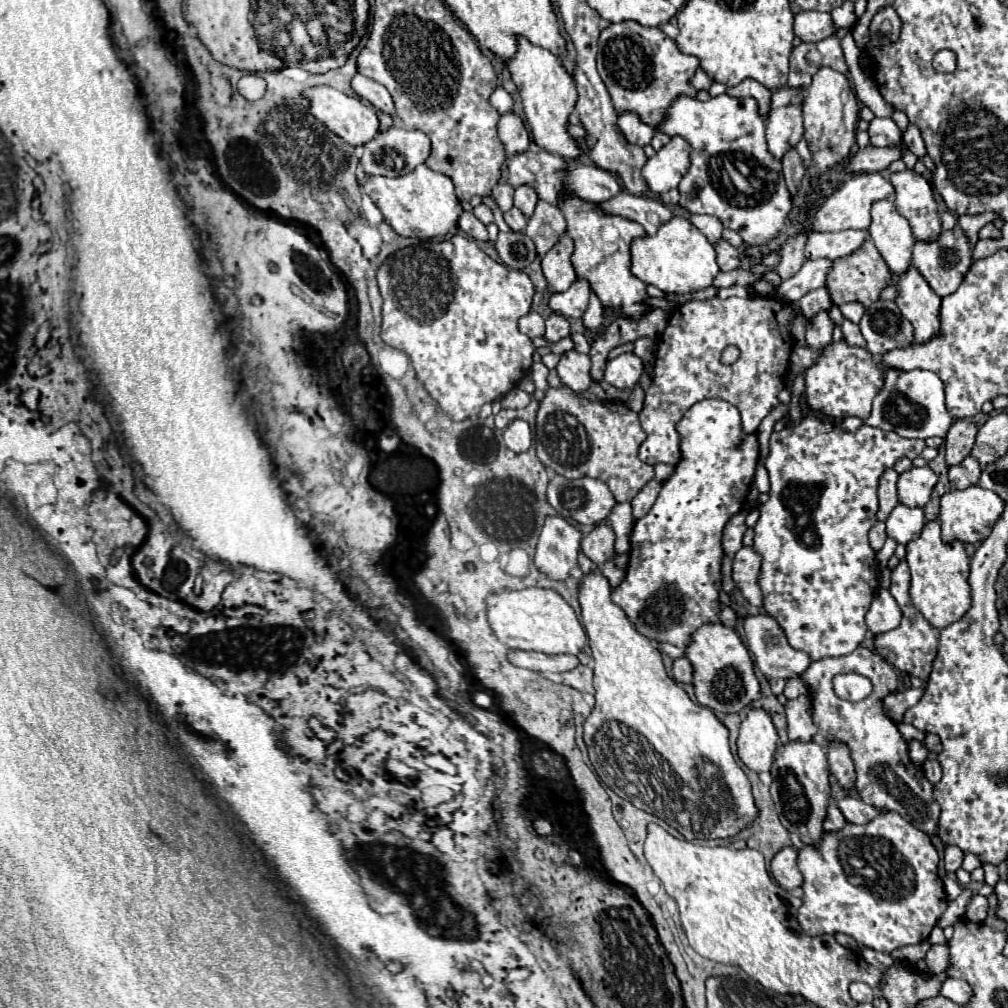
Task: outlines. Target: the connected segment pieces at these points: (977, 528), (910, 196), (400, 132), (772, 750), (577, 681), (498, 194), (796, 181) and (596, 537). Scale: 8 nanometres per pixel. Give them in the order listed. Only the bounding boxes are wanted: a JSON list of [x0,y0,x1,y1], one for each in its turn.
[[939,486,1005,544],[889,168,941,240],[359,126,431,178],[737,710,779,772],[561,666,595,694],[493,184,513,212],[783,148,805,196],[581,524,615,564]]

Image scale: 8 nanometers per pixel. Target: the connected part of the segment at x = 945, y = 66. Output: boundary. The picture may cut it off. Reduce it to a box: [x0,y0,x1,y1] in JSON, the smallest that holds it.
[933,50,957,72]

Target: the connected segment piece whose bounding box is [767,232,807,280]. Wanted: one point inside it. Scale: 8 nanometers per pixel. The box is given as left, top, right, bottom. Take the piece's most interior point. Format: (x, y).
(792, 254)

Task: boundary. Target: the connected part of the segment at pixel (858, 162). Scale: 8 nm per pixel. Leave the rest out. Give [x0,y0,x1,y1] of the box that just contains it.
[845,138,907,172]

